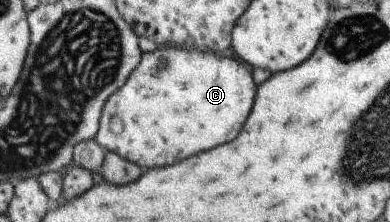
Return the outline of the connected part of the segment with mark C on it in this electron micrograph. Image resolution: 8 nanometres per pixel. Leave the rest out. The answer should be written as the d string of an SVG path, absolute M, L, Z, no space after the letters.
M158 47L153 52L144 53L136 70L137 74L133 74L133 78L129 78L129 82L109 98L96 139L108 152L119 150L127 160L145 168L167 166L235 140L241 134L257 98L257 84L249 66L237 58L221 58L209 50Z

